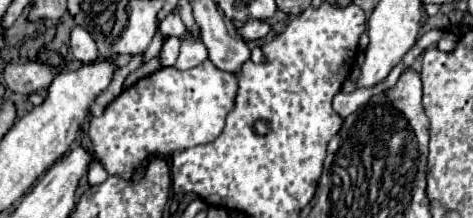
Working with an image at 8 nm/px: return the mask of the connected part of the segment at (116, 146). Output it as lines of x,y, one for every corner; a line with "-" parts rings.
211,60
185,72
161,68
125,88
101,116
89,120
93,156
107,166
109,174
129,178
133,168
149,156
167,156
175,150
207,144
221,134
225,118
235,104
237,88
235,74
219,70

